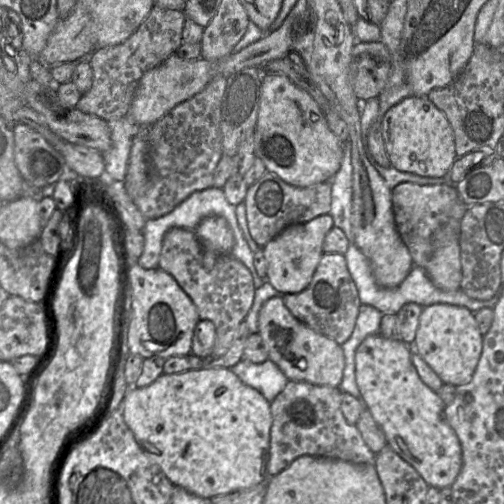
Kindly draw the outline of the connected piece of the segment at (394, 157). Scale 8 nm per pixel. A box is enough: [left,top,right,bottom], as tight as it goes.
[382,96,457,178]

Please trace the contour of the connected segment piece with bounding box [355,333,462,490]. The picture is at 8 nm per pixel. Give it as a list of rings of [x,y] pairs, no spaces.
[[[380,333],[367,336],[358,346],[355,354],[355,377],[356,383],[360,391],[360,399],[363,402],[364,408],[368,409],[374,420],[378,423],[384,432],[389,445],[402,459],[408,462],[429,485],[439,490],[445,487],[451,487],[460,473],[462,467],[462,449],[460,441],[445,418],[445,404],[440,398],[438,392],[429,388],[419,377],[415,366],[412,363],[412,348],[403,342],[401,339],[389,339],[382,336]]]

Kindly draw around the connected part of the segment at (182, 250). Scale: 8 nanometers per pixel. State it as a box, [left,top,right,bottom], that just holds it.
[158,227,255,357]

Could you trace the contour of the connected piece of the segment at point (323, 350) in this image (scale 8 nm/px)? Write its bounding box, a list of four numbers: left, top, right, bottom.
[258,295,345,388]

